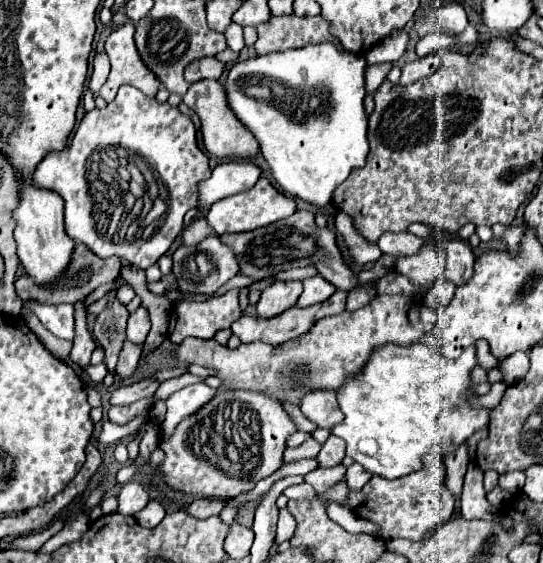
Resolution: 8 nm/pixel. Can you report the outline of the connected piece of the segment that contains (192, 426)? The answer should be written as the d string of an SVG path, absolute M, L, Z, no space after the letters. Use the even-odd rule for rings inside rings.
M218 390L210 404L202 406L202 410L198 410L194 416L186 416L186 420L174 428L172 436L158 442L158 448L164 452L164 460L158 464L158 470L164 476L164 482L180 494L196 498L234 498L242 492L250 492L258 480L270 476L282 466L282 454L286 448L284 442L294 432L296 426L278 400L256 392Z

